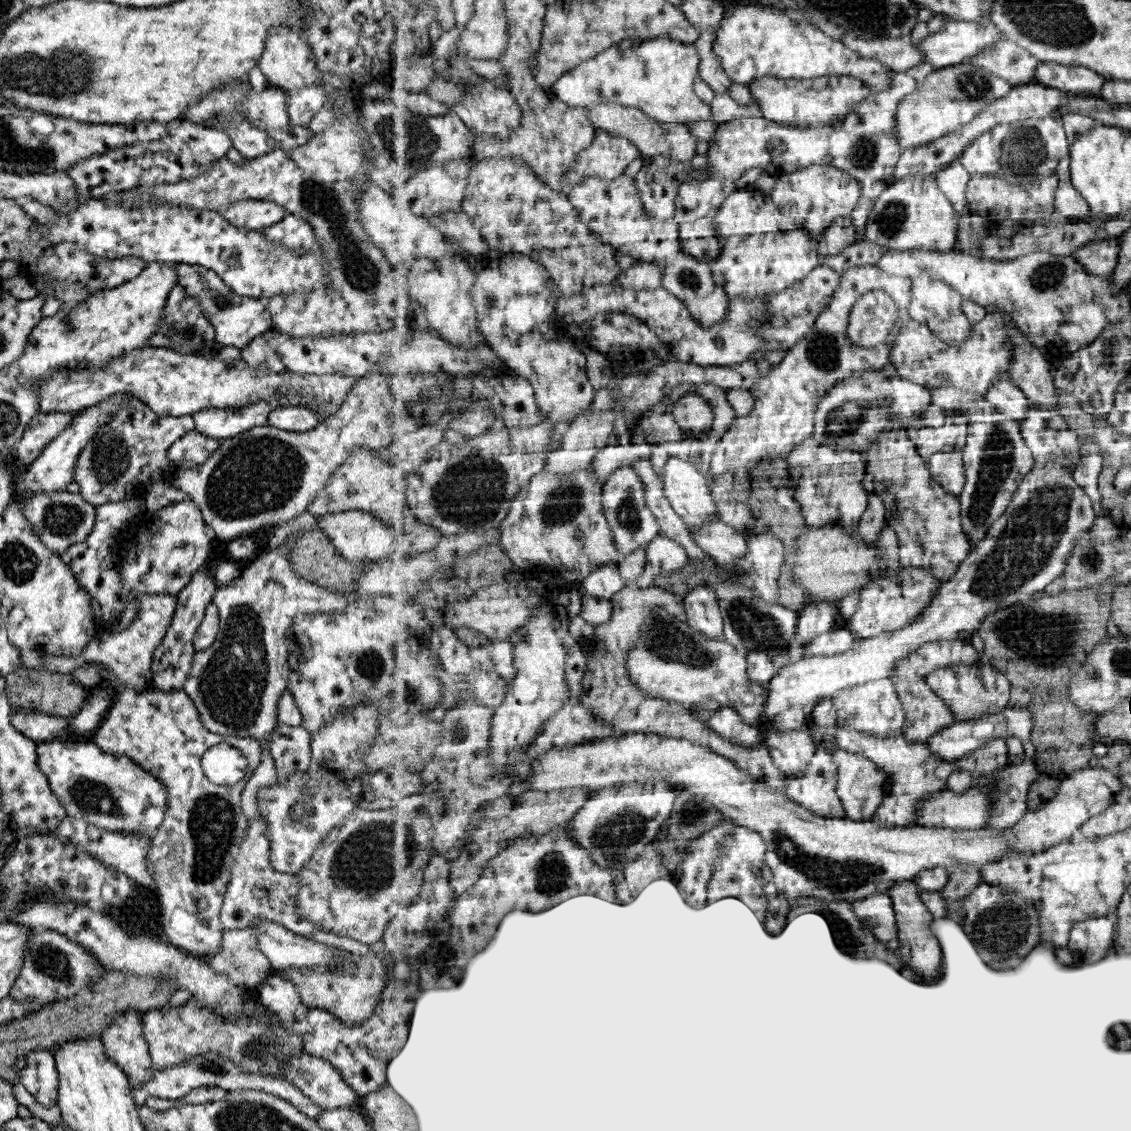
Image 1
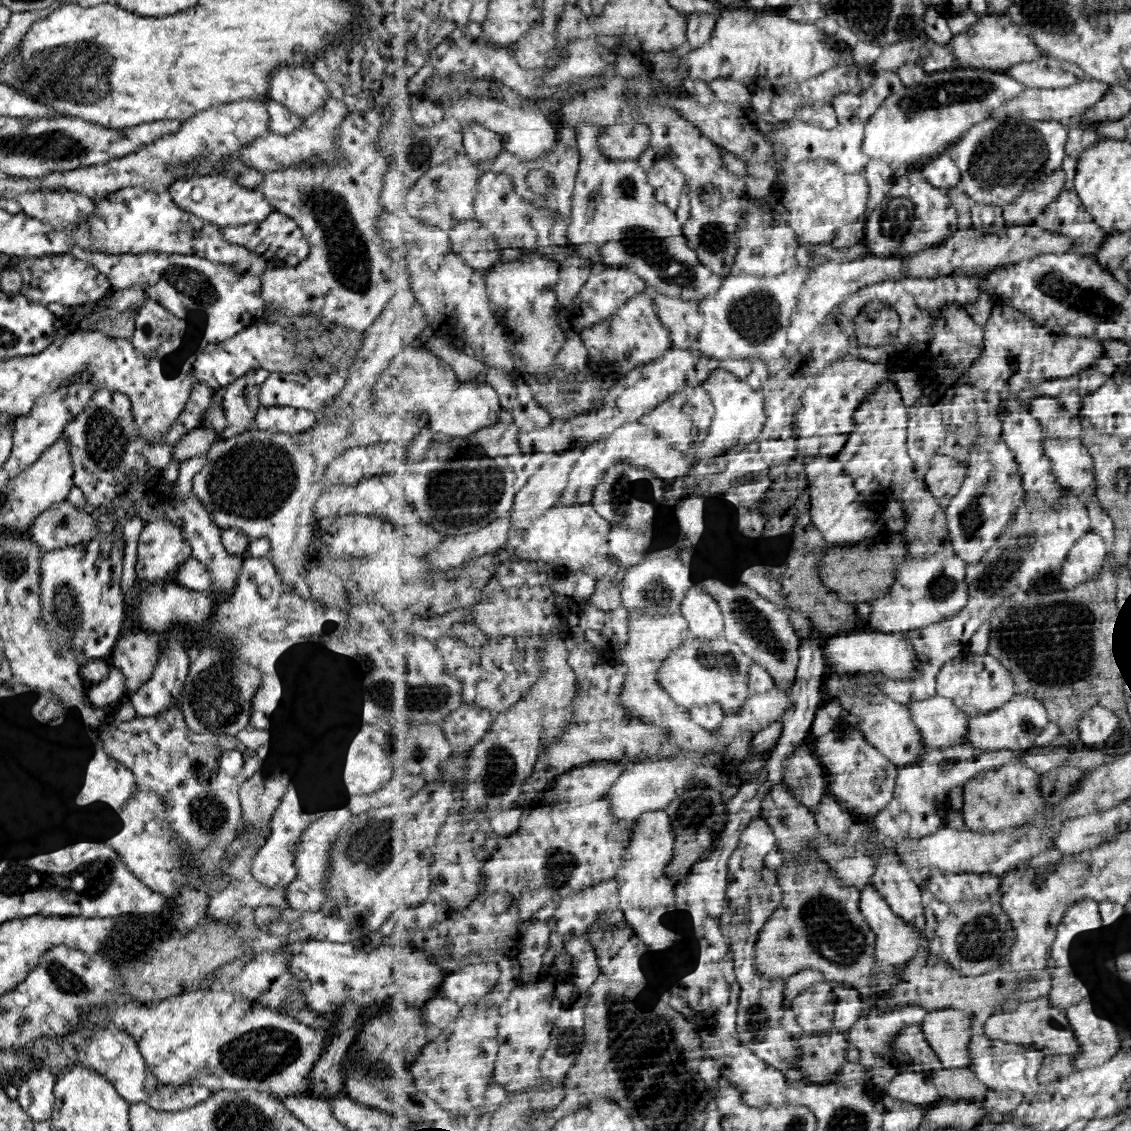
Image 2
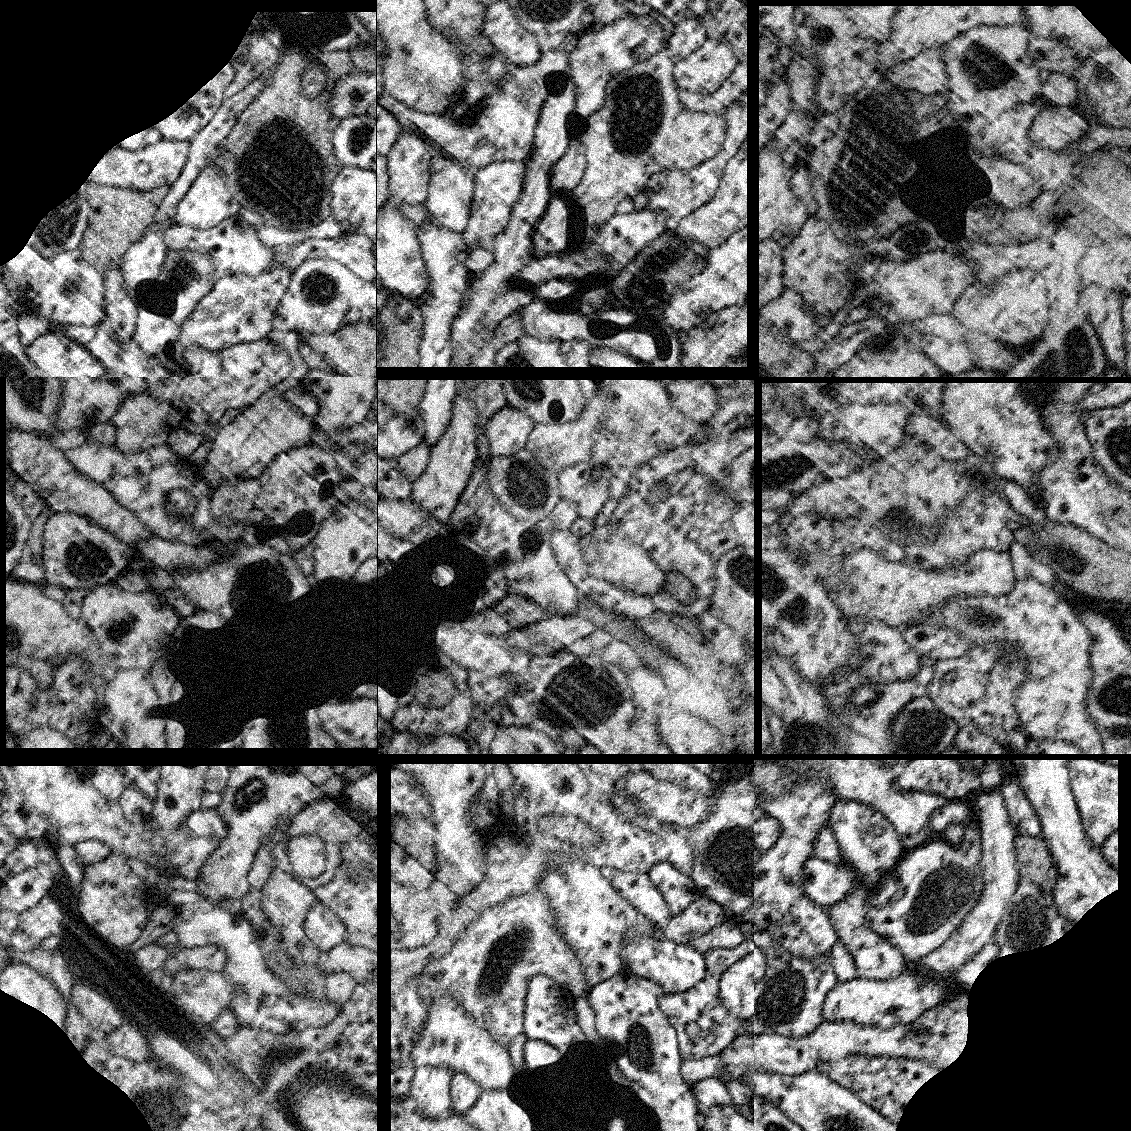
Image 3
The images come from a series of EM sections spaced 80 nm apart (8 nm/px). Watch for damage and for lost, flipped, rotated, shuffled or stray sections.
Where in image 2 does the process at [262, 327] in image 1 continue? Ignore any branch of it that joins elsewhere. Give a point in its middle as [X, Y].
[209, 295]

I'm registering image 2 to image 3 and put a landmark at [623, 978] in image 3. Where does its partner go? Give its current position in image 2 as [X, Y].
[245, 317]

